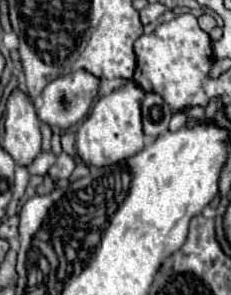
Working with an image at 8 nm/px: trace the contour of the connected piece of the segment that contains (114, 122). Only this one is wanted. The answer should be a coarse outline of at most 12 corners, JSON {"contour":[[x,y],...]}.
{"contour":[[133,80],[97,100],[77,130],[85,164],[109,166],[143,150]]}

